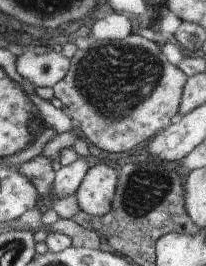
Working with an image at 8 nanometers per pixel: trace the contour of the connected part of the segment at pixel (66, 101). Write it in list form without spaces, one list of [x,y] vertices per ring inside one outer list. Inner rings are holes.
[[[133,33],[124,39],[94,42],[90,48],[77,50],[71,59],[68,75],[54,87],[54,96],[69,110],[75,120],[74,123],[86,139],[104,152],[120,154],[130,150],[130,146],[148,140],[158,130],[169,125],[170,119],[178,112],[186,80],[187,76],[168,64],[156,41],[152,42]]]

